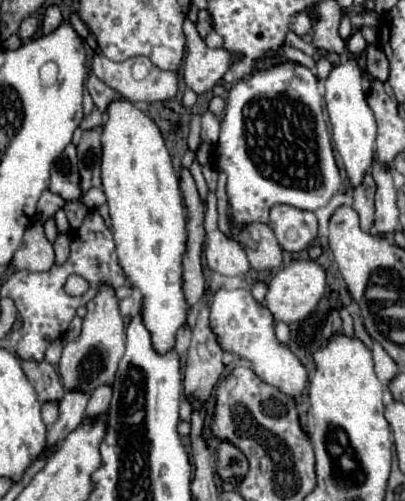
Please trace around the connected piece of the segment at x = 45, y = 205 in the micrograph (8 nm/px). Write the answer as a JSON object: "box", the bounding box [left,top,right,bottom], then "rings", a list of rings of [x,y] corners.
{"box":[37,190,65,222],"rings":[[[45,190],[45,194],[41,194],[41,198],[39,198],[37,210],[39,210],[39,214],[41,214],[41,220],[45,222],[45,220],[53,218],[55,212],[57,212],[59,208],[63,208],[63,206],[65,206],[65,200],[63,200],[61,196]]]}

